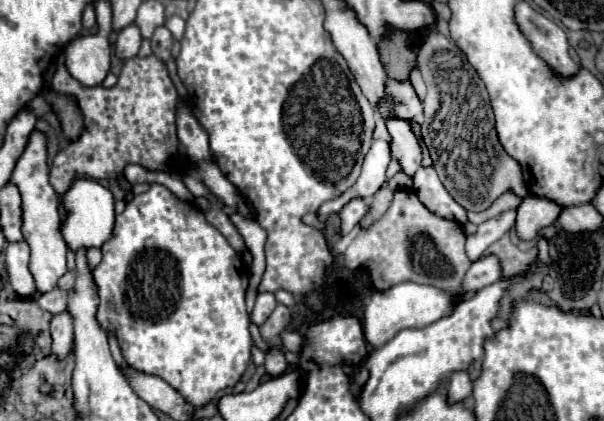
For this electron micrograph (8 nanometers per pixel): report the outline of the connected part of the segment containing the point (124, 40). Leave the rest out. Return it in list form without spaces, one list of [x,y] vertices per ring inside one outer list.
[[[128,24],[124,30],[118,32],[118,40],[114,45],[114,53],[118,58],[126,60],[126,58],[132,58],[138,54],[140,50],[140,42],[142,42],[142,36],[140,36],[140,30],[136,24]]]

